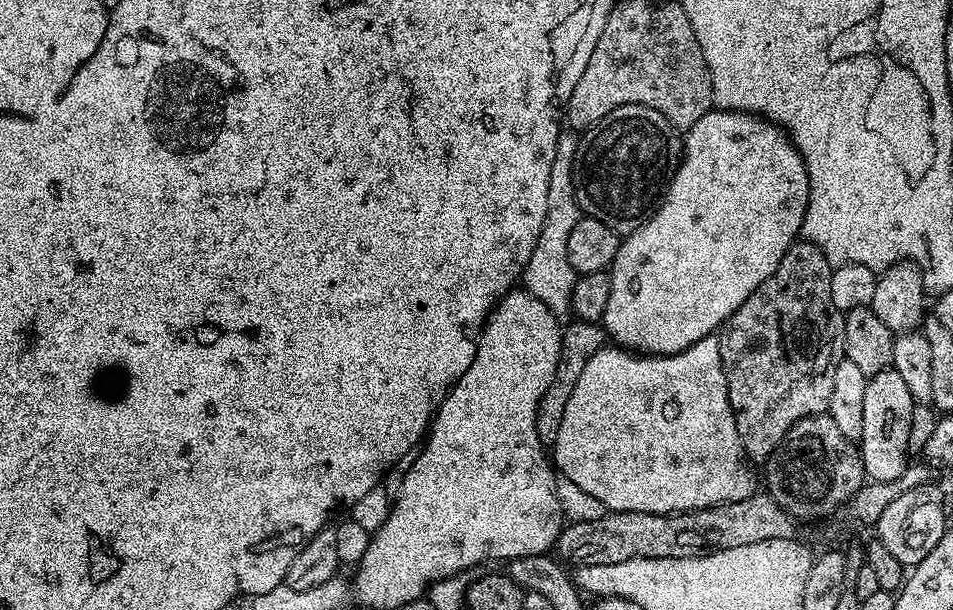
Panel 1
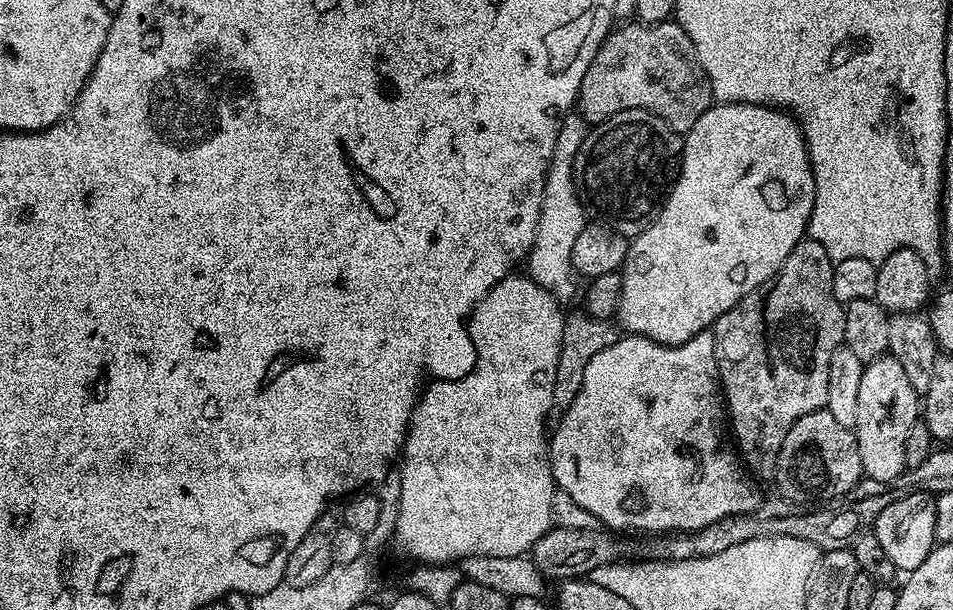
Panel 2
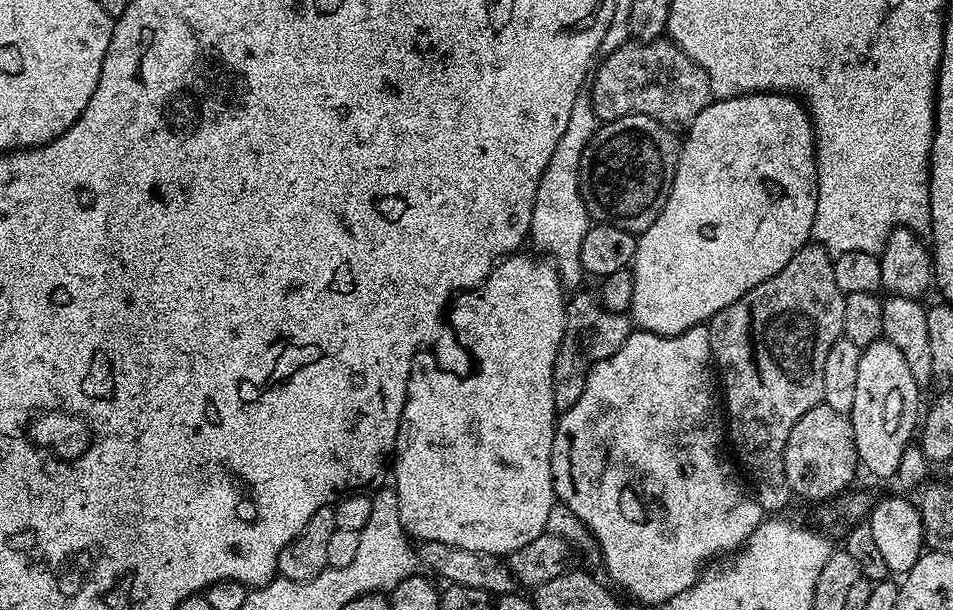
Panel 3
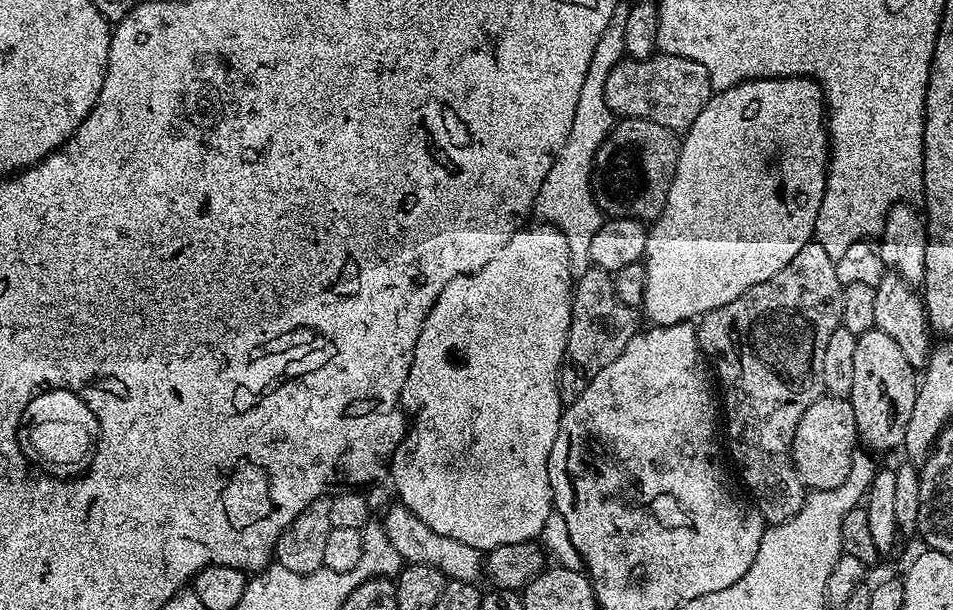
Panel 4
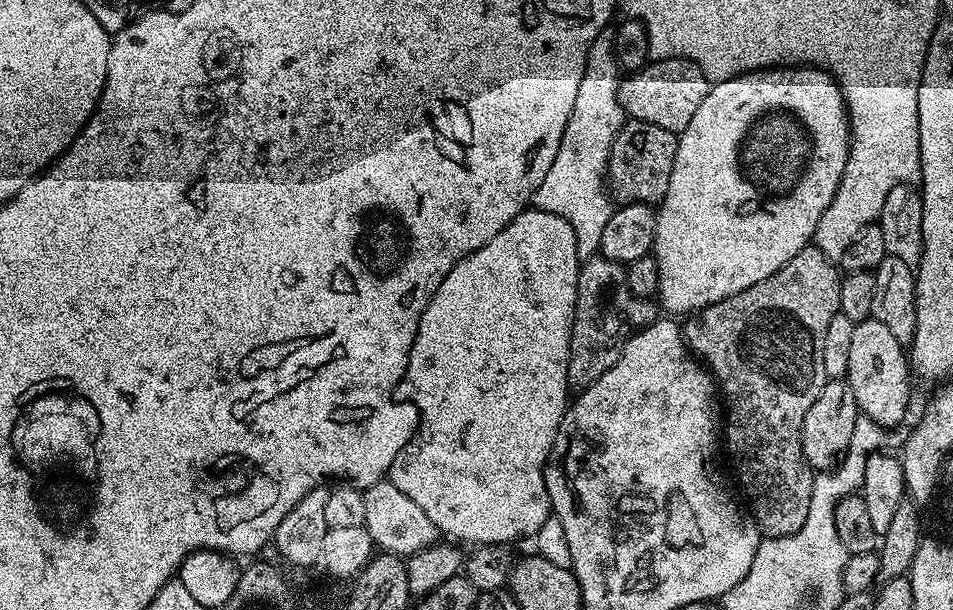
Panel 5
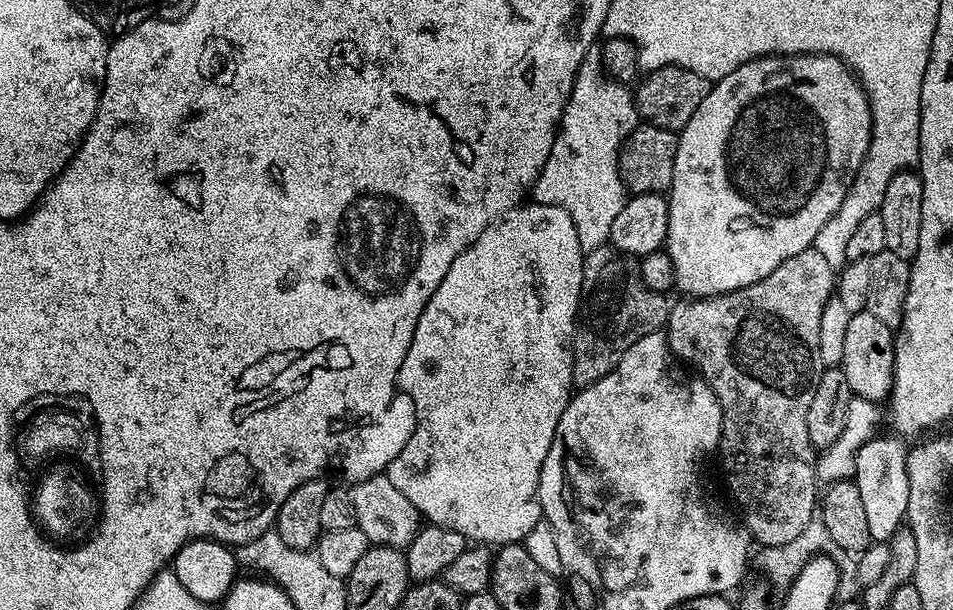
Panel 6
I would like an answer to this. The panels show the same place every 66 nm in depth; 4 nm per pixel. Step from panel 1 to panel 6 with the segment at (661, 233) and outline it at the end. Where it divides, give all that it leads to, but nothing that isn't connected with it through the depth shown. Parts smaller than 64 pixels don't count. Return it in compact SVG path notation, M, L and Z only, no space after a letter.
M763 56L757 60L746 62L742 66L738 66L738 70L734 70L734 74L726 74L726 78L715 81L709 87L706 98L702 98L702 106L698 106L698 110L694 110L694 118L690 118L690 122L686 122L686 126L680 129L678 133L678 154L674 160L674 178L672 179L671 188L666 193L668 202L668 238L666 241L666 251L670 262L674 262L676 288L679 291L684 291L681 293L688 298L717 296L718 294L733 292L734 290L742 290L754 282L762 282L762 278L766 278L766 274L771 274L773 270L778 270L778 266L782 266L782 262L786 262L786 258L794 258L794 254L802 254L802 250L813 247L818 238L818 230L822 230L822 226L826 226L826 222L830 222L830 218L834 218L834 210L838 210L838 206L842 206L842 198L846 198L848 187L854 182L854 178L862 166L864 156L870 146L871 137L872 111L868 105L868 95L865 94L864 88L859 80L857 80L851 68L843 64L836 56Z

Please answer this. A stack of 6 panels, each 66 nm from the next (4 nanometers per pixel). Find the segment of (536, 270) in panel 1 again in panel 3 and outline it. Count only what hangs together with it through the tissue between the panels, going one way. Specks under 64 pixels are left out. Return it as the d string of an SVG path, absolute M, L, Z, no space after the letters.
M582 94L570 110L570 122L566 122L566 130L562 133L562 138L558 138L554 154L550 154L550 162L542 174L542 182L538 182L538 194L534 198L531 243L536 243L541 248L539 251L552 261L557 274L560 275L561 284L568 290L579 289L580 279L585 279L586 276L582 266L582 238L586 238L588 233L590 217L582 202L580 163L582 154L590 138L594 138L597 127L598 121L596 112L592 108L592 97Z

